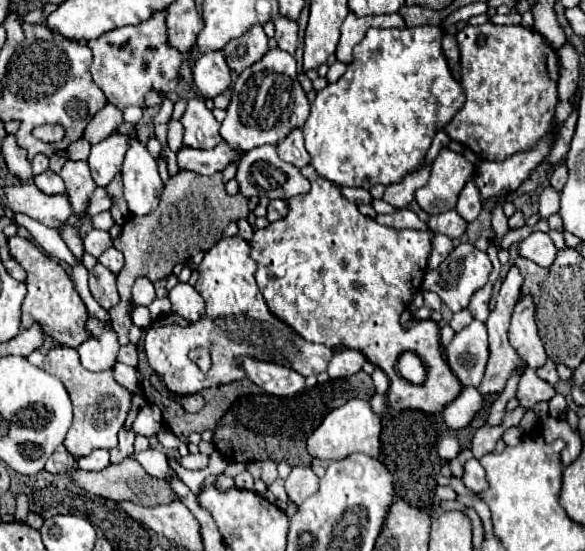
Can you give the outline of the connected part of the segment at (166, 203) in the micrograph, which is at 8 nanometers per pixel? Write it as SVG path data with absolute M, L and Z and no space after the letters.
M178 171L166 181L158 209L142 217L132 215L122 225L120 235L114 239L114 247L124 255L124 269L118 273L120 303L108 311L120 345L130 343L128 341L128 331L132 327L130 299L132 299L134 281L138 277L148 277L150 281L170 277L174 265L182 261L182 255L192 255L190 245L200 245L198 239L200 239L202 219L218 221L218 231L222 231L228 225L228 221L238 221L242 217L248 217L248 201L242 195L234 195L234 197L226 195L222 173L214 173L214 177L202 177L192 171Z

